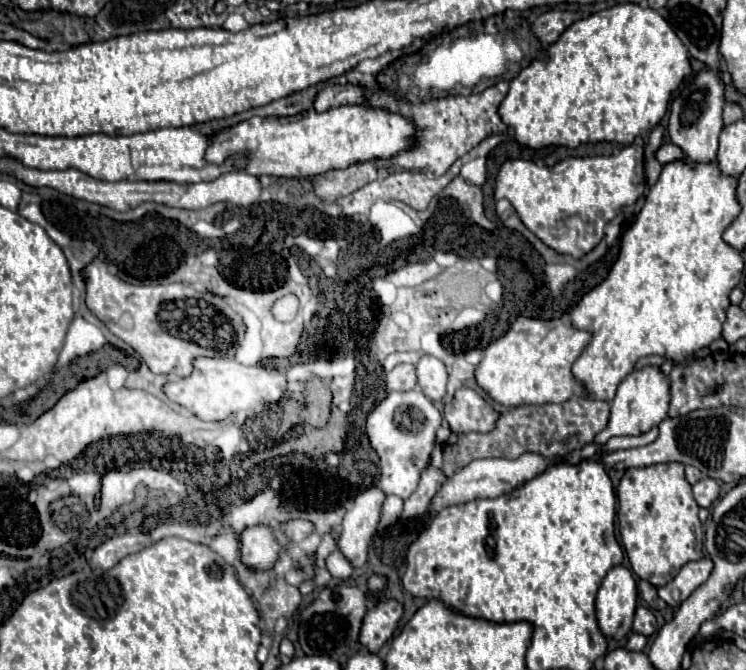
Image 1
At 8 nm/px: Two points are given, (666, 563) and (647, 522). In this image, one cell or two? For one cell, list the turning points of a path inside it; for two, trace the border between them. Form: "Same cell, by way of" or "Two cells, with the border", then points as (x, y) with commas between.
Same cell, by way of (662, 561)

